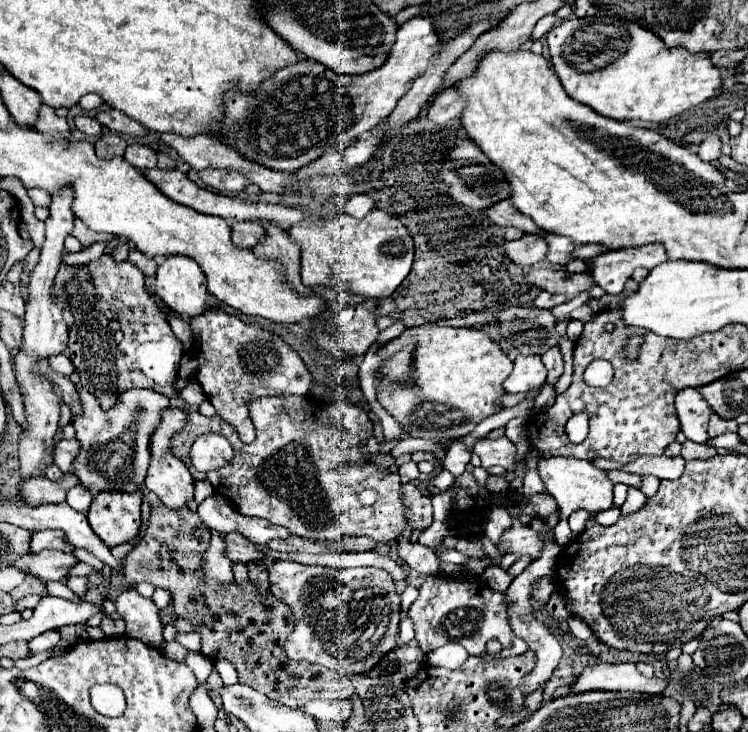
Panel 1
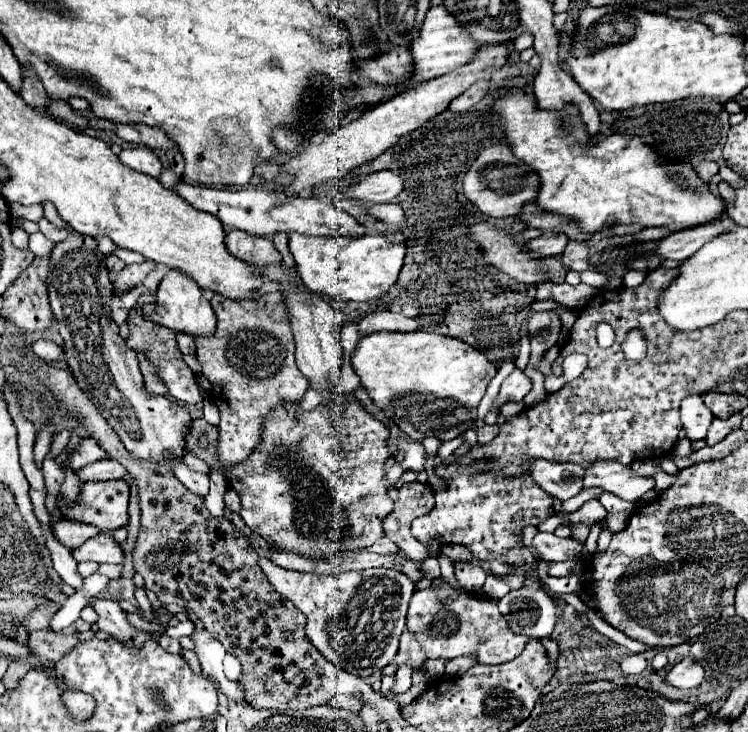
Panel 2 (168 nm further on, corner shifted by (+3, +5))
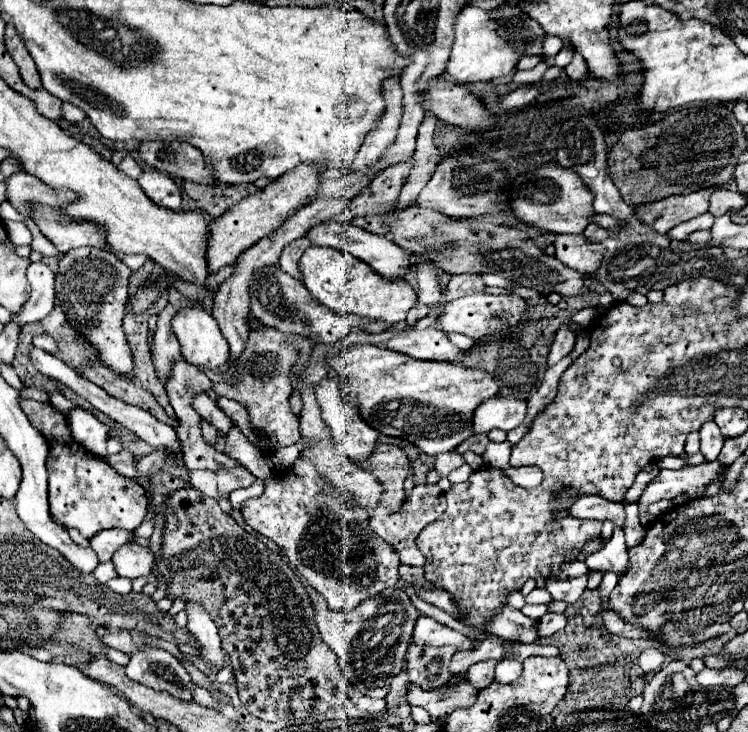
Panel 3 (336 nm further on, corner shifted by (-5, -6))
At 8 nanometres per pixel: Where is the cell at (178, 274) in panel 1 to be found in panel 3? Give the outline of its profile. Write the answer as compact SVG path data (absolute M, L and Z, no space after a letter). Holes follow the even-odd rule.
M180 310L172 320L172 330L180 342L182 360L188 364L218 372L228 362L228 342L206 310Z

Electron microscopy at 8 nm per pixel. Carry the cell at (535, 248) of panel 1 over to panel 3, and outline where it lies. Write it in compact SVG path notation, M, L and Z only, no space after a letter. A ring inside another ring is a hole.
M558 234L554 246L556 258L582 274L594 274L604 258L604 246L586 240L582 234Z

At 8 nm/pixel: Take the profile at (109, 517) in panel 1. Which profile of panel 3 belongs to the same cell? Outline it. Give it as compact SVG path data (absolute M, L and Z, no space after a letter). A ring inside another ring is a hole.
M18 400L20 408L28 416L30 424L40 430L40 434L50 444L48 456L48 504L54 520L64 528L76 528L84 538L92 538L96 532L120 526L126 530L136 530L146 514L148 500L144 488L120 476L106 464L102 458L90 454L82 444L78 444L68 428L68 420L62 412L58 412L50 402L36 400ZM80 470L106 470L106 472L80 472Z

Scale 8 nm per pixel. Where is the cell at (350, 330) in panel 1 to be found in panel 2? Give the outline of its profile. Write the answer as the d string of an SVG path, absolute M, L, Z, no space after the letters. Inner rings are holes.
M374 311L356 321L360 337L366 337L370 333L378 331L414 331L420 327L416 317L404 317L402 313L392 311Z

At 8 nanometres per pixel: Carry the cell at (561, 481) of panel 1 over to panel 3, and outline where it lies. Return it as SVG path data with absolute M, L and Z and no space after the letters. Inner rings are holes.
M702 462L698 466L684 466L680 470L660 470L660 474L648 484L638 500L640 522L648 522L648 506L658 500L672 500L678 494L688 494L690 500L704 496L704 490L714 480L720 480L726 466L720 462Z

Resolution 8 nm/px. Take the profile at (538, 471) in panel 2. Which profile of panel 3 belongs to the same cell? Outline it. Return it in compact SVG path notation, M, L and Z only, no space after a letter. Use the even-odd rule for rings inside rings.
M578 496L570 514L576 518L594 518L594 520L610 520L616 528L624 528L626 512L624 504L610 502L600 496Z

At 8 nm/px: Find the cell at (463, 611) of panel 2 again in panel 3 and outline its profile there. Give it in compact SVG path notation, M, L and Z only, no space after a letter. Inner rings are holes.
M420 616L416 626L414 626L414 636L412 636L414 644L418 646L446 646L452 644L458 650L470 650L472 648L472 640L456 630L450 630L448 626L436 622L434 618L428 616Z

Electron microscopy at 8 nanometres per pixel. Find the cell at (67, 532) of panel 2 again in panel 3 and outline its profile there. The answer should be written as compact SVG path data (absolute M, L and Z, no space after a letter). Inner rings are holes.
M112 528L112 530L102 530L90 540L90 548L98 554L100 562L106 562L114 556L114 552L128 544L134 542L134 532L128 532L124 528Z

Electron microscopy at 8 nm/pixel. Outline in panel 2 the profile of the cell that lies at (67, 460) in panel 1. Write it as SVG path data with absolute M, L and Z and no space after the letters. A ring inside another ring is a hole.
M84 437L84 439L80 439L78 447L74 447L72 451L66 451L66 449L64 449L64 451L56 457L56 463L58 463L60 467L64 467L64 469L70 467L70 469L78 471L80 467L90 465L90 463L102 459L102 457L106 457L106 453L98 447L98 443L96 443L92 437Z

